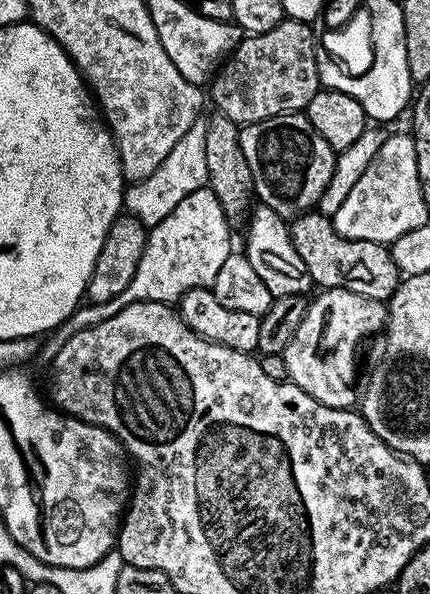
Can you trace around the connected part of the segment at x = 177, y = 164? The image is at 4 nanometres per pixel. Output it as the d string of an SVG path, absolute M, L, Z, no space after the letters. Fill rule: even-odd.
M197 118L187 133L179 139L179 143L167 155L166 161L157 167L150 177L143 181L130 184L125 191L124 208L128 214L133 215L147 229L163 221L175 206L189 193L208 184L206 153L206 125L208 120Z

